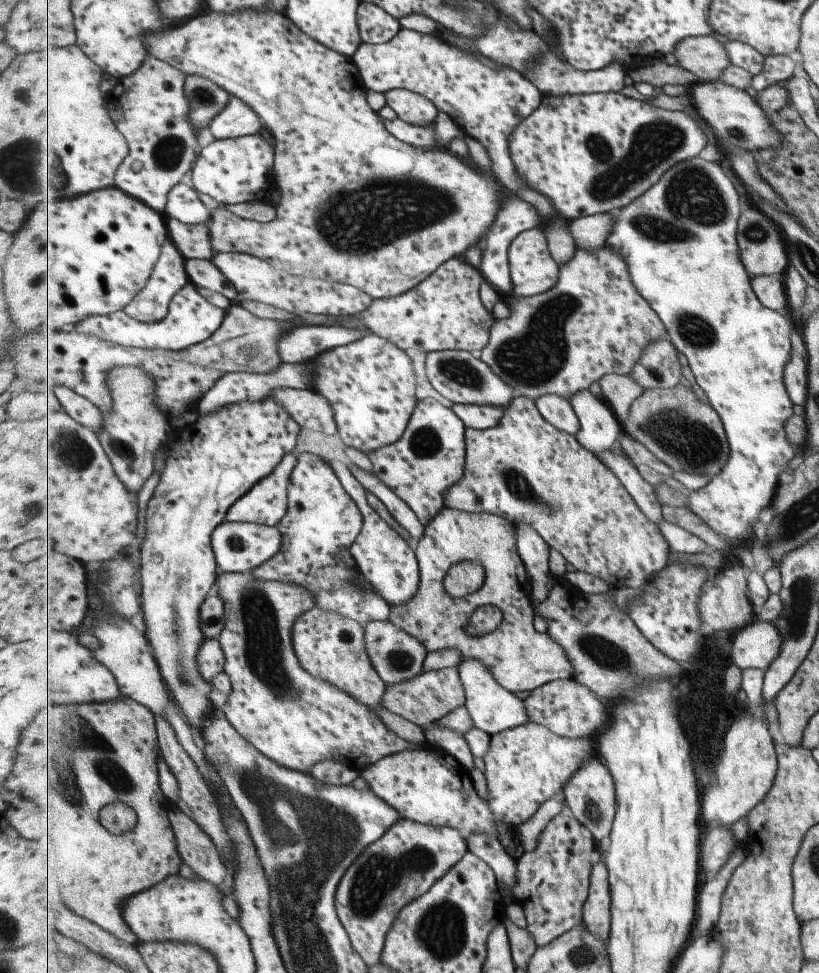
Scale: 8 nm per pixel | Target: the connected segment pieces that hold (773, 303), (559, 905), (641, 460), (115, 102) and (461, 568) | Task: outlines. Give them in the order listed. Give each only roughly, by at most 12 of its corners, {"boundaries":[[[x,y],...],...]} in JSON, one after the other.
{"boundaries":[[[785,274],[752,278],[766,307],[785,312],[790,306]],[[561,813],[517,859],[538,948],[582,925],[597,842]],[[683,384],[646,389],[620,437],[635,466],[716,477],[732,447]],[[149,55],[106,93],[115,186],[165,214],[196,161],[187,74]],[[460,559],[448,570],[445,590],[466,598],[485,586],[477,559]]]}

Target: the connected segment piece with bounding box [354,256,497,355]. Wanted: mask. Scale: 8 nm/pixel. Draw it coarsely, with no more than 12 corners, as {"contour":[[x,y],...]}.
{"contour":[[462,257],[354,315],[401,350],[478,355],[497,319]]}

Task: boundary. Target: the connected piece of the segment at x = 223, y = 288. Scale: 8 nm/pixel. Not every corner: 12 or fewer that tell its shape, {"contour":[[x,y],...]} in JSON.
{"contour":[[186,260],[194,285],[237,296],[233,284],[209,260]]}

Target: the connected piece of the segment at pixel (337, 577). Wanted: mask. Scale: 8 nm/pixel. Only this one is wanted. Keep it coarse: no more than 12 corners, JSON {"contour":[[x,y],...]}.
{"contour":[[298,455],[281,552],[251,572],[389,622],[352,548],[363,515],[324,456]]}

